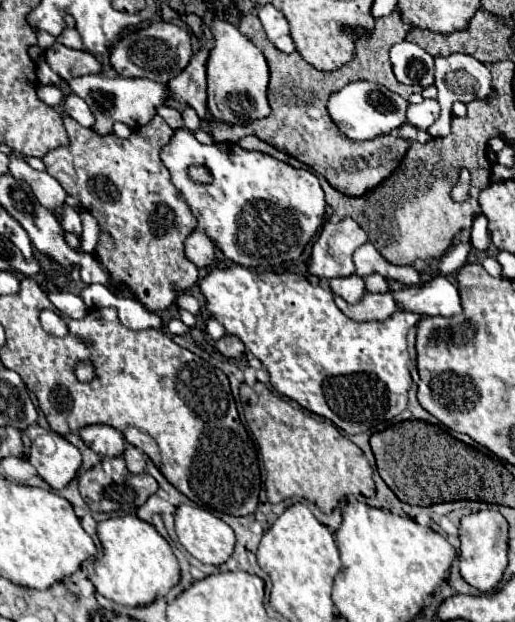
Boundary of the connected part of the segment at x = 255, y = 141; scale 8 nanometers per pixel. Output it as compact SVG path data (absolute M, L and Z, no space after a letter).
M246 136L246 138L242 138L240 142L238 142L242 148L246 148L246 150L256 150L256 152L264 152L264 154L270 154L270 156L274 156L274 158L278 158L278 160L282 160L282 162L288 162L290 166L298 166L298 160L296 158L290 158L288 154L284 154L284 152L280 152L280 150L276 150L274 146L270 146L270 144L266 144L266 142L262 142L260 138L256 138L256 136Z

